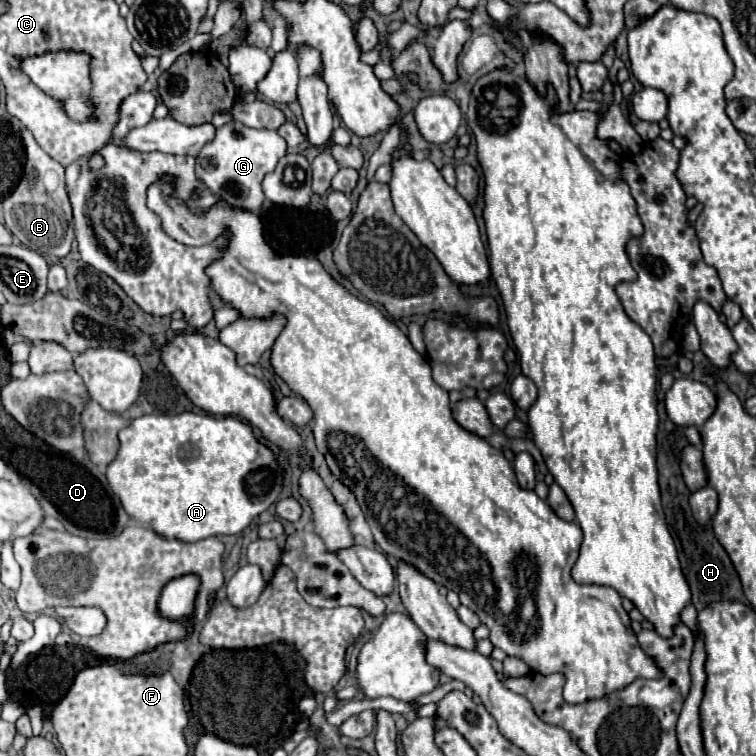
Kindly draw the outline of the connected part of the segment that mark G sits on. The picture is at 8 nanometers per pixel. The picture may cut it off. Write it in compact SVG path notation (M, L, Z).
M228 122L218 128L212 142L208 142L196 158L196 176L206 188L236 208L258 210L264 202L262 180L276 168L276 162L286 154L286 142L276 130L254 130L242 122Z

